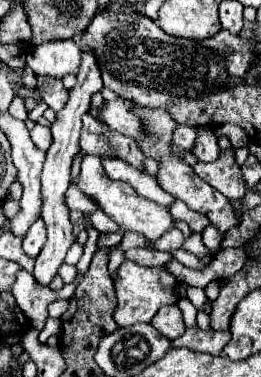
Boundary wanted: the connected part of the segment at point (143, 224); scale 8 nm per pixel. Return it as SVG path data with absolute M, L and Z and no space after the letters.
M85 155L83 157L83 163L81 163L81 177L77 181L77 185L81 187L81 191L85 191L89 197L93 197L97 201L97 205L101 207L103 213L107 213L109 217L113 217L119 225L121 230L112 233L111 236L105 236L100 238L98 245L101 247L111 248L117 245L125 233L137 231L137 233L143 233L149 241L157 241L163 237L163 233L171 231L175 227L175 219L173 215L169 213L167 207L161 207L145 197L141 197L129 183L125 181L111 181L105 171L103 171L103 165L101 165L101 159L97 155Z

